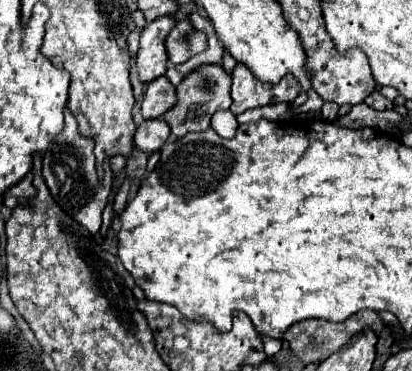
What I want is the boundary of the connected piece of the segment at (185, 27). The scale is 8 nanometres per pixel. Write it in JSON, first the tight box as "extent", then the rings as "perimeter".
{"extent":[166,19,206,63],"perimeter":[[[188,19],[178,21],[166,39],[166,49],[172,63],[184,63],[206,49],[206,33],[194,29]]]}

